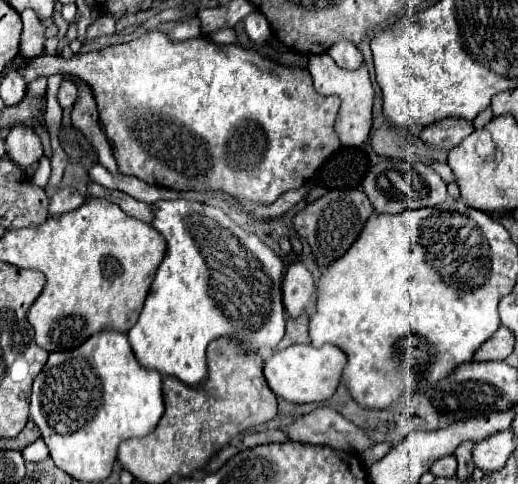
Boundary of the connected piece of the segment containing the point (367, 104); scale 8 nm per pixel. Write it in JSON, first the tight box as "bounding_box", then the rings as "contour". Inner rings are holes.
{"bounding_box":[308,53,374,147],"contour":[[[323,53],[322,55],[314,55],[314,59],[309,60],[308,70],[317,93],[320,93],[320,95],[336,95],[342,101],[338,121],[336,121],[336,133],[338,133],[342,145],[344,147],[364,145],[366,139],[368,139],[370,127],[372,127],[370,111],[372,111],[372,105],[374,105],[374,89],[372,89],[372,83],[370,83],[366,63],[362,63],[354,71],[346,71],[346,69],[340,69],[328,53]]]}

